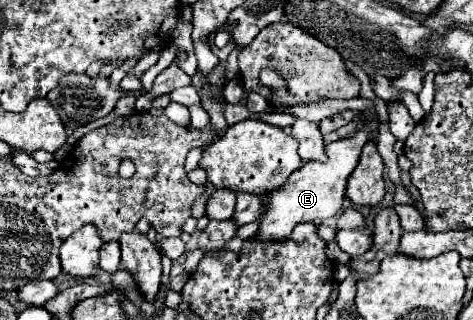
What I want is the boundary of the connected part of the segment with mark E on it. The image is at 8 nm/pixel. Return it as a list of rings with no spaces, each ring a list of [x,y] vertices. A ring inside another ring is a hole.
[[[378,119],[366,121],[366,123],[358,125],[352,137],[338,139],[338,141],[326,145],[326,149],[324,149],[326,157],[328,157],[326,163],[308,161],[308,163],[302,165],[302,169],[292,173],[288,183],[270,195],[268,209],[266,209],[262,221],[260,221],[260,229],[254,235],[254,241],[284,239],[300,223],[306,223],[306,221],[322,223],[324,219],[336,215],[342,209],[342,201],[344,201],[344,193],[346,193],[346,183],[348,183],[348,177],[352,175],[352,171],[358,165],[362,147],[368,141],[376,141],[378,129],[380,129],[380,121]]]

